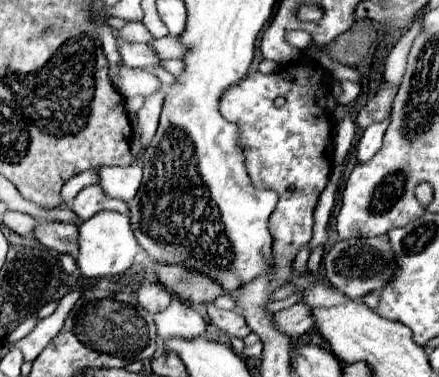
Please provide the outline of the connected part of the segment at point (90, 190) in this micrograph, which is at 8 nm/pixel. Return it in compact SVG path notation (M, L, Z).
M97 184L87 186L87 188L83 188L77 194L75 200L73 200L73 204L71 204L71 210L77 216L77 220L75 220L77 226L81 222L85 222L87 218L91 218L93 214L101 212L101 210L115 210L115 212L121 212L121 214L127 214L129 212L129 208L127 208L127 204L123 200L105 196L101 192L101 186L97 186Z

